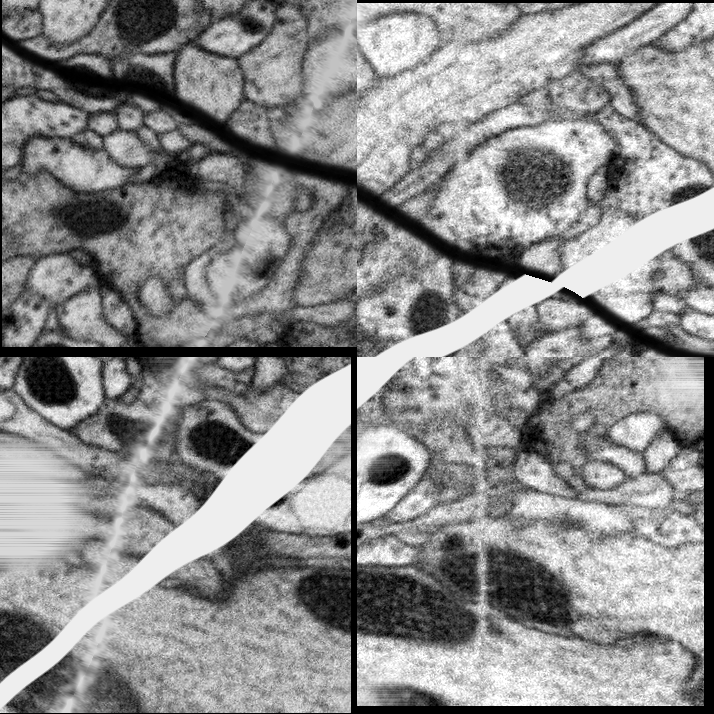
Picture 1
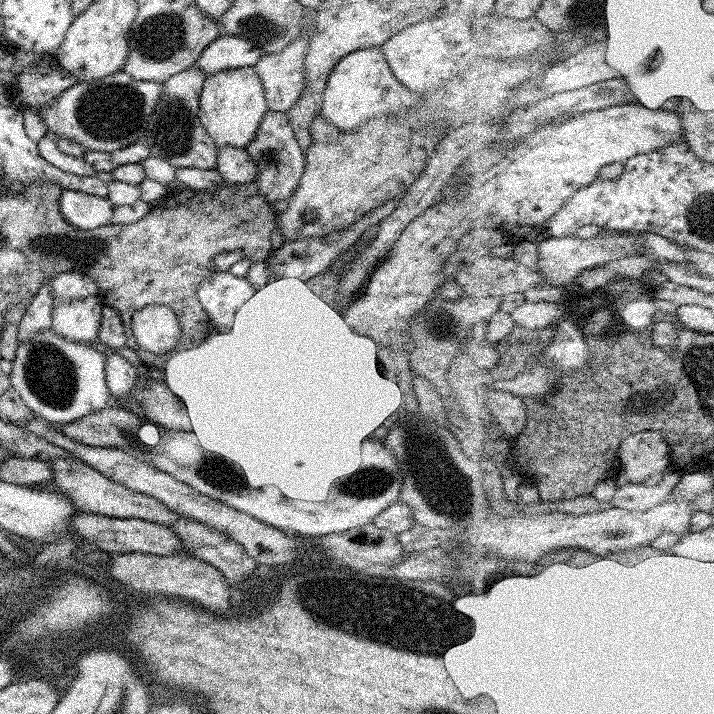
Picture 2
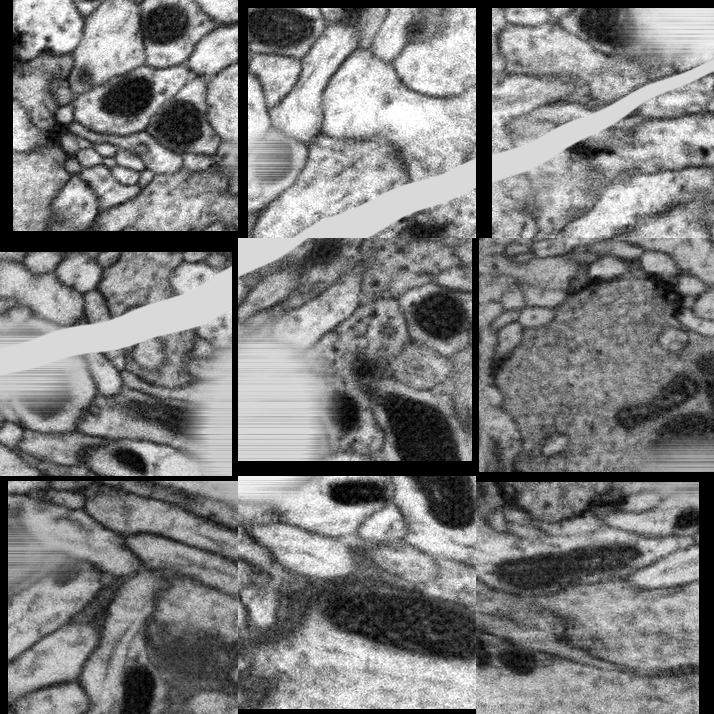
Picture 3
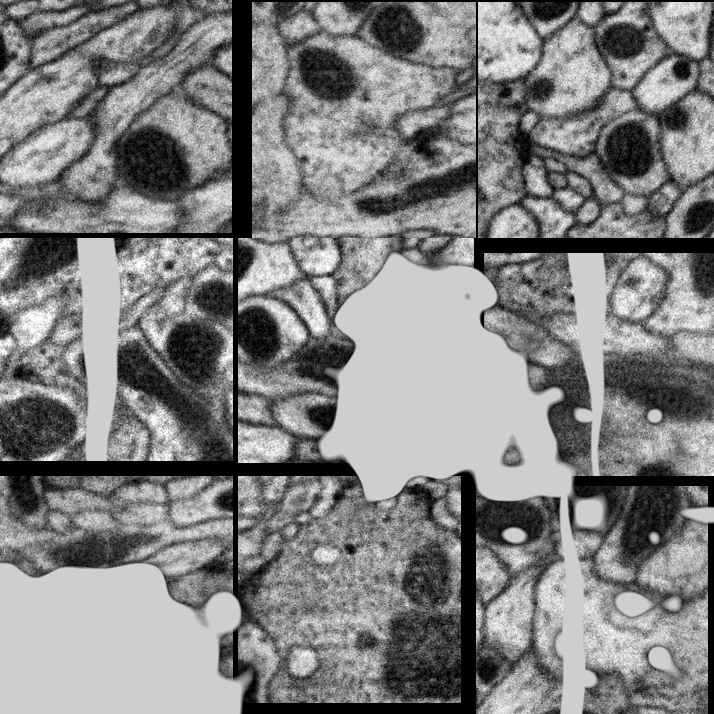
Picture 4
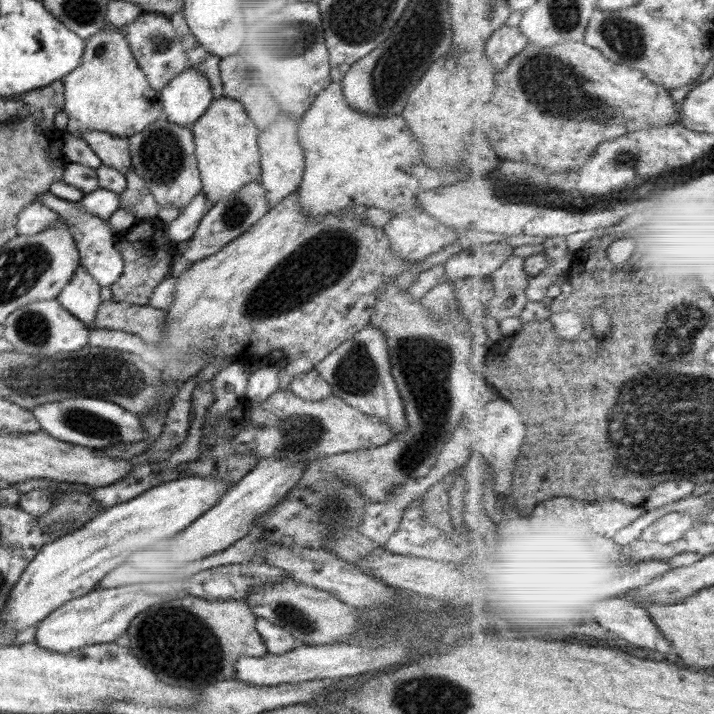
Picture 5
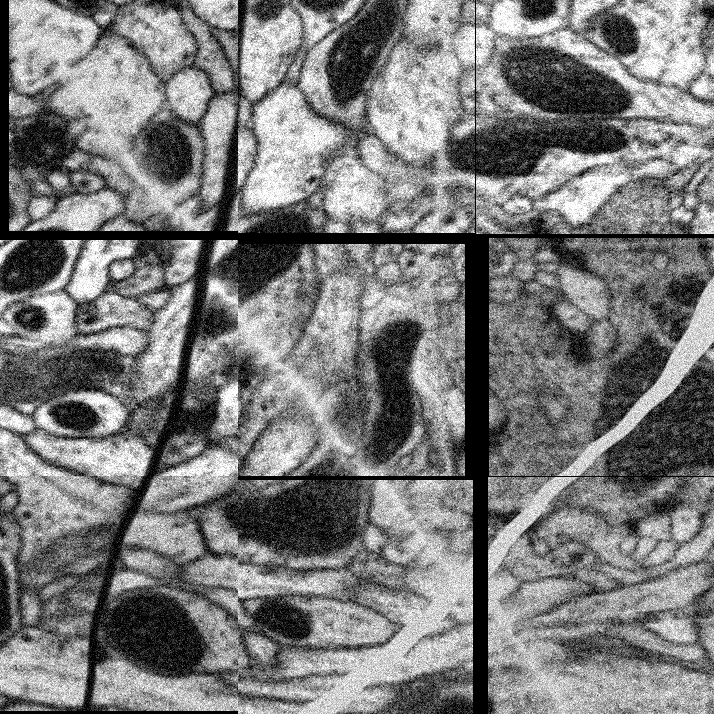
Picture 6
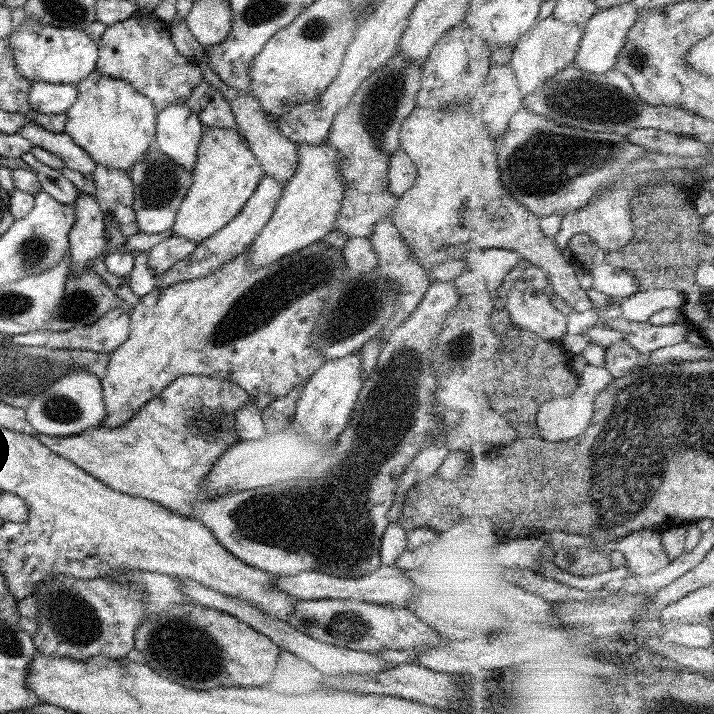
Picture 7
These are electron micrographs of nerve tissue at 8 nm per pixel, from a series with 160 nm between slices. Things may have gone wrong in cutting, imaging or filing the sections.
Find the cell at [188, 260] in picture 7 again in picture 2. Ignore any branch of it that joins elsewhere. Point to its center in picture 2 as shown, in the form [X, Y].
[354, 16]

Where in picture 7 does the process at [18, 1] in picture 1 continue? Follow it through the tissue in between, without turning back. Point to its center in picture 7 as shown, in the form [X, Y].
[40, 53]

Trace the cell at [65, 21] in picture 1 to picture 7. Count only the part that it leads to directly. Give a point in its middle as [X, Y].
[115, 125]

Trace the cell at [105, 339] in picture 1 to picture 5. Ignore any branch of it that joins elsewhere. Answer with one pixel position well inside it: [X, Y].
[31, 268]

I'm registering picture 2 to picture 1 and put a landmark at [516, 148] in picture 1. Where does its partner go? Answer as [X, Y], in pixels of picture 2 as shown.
[532, 148]

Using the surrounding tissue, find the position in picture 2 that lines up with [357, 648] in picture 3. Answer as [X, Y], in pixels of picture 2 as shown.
[352, 642]

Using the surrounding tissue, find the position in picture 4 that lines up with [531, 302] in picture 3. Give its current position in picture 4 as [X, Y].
[281, 520]

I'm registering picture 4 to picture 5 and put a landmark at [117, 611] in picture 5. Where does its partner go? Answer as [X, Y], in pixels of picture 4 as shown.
[101, 130]

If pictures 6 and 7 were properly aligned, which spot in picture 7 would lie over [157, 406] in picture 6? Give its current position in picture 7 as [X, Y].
[149, 404]

